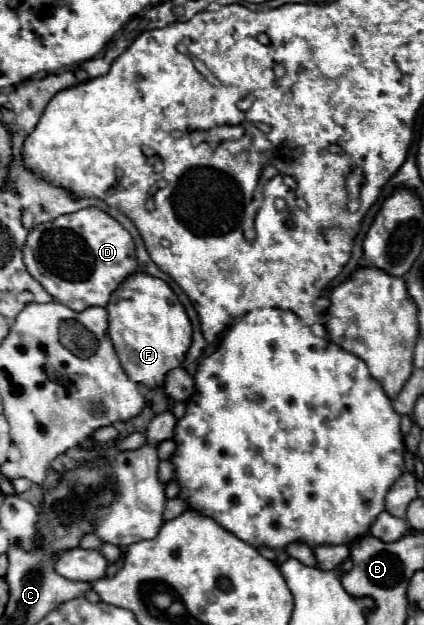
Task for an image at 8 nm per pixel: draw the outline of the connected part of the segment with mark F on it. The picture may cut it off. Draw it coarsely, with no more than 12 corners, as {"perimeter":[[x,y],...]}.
{"perimeter":[[144,272],[112,294],[108,334],[126,376],[160,388],[192,326]]}

